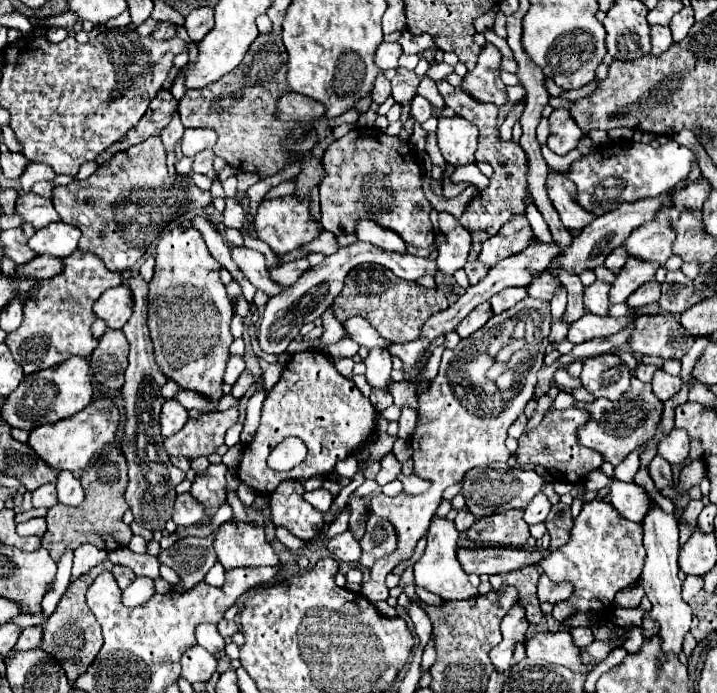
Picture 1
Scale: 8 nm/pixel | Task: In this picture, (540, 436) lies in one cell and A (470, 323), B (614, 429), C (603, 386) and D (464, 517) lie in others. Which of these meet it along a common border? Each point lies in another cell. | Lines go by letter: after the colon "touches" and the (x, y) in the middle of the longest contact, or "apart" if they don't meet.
A: apart
B: touches (583, 445)
C: apart
D: apart

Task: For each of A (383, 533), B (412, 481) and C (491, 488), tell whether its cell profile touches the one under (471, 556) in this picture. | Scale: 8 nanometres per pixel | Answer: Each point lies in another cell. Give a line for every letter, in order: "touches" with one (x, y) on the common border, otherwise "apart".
A: apart
B: apart
C: apart

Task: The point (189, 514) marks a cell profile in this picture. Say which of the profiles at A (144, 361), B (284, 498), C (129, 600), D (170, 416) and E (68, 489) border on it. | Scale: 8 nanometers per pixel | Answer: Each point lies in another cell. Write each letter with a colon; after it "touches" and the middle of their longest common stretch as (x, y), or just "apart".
A: touches (172, 506)
B: apart
C: apart
D: apart
E: apart

